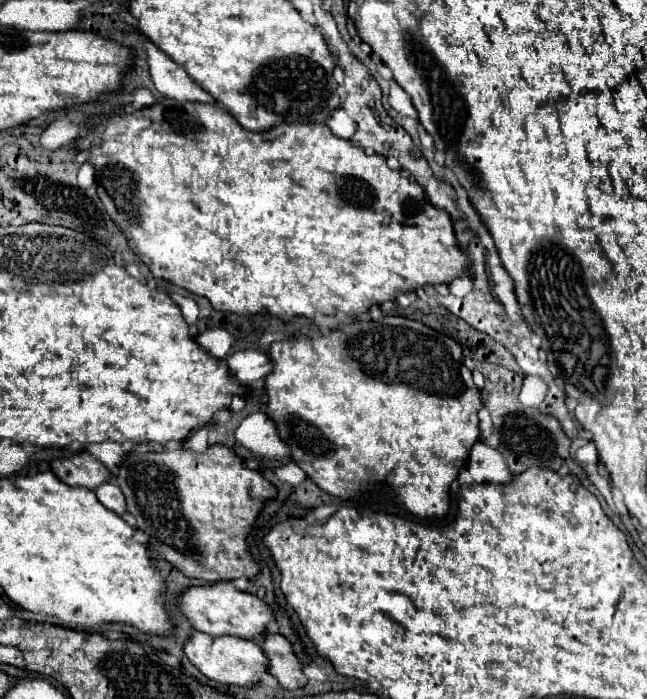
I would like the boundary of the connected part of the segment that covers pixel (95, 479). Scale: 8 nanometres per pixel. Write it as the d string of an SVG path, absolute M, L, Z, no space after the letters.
M78 453L72 457L60 457L50 463L52 473L72 487L96 489L102 481L110 477L110 471L90 453Z

